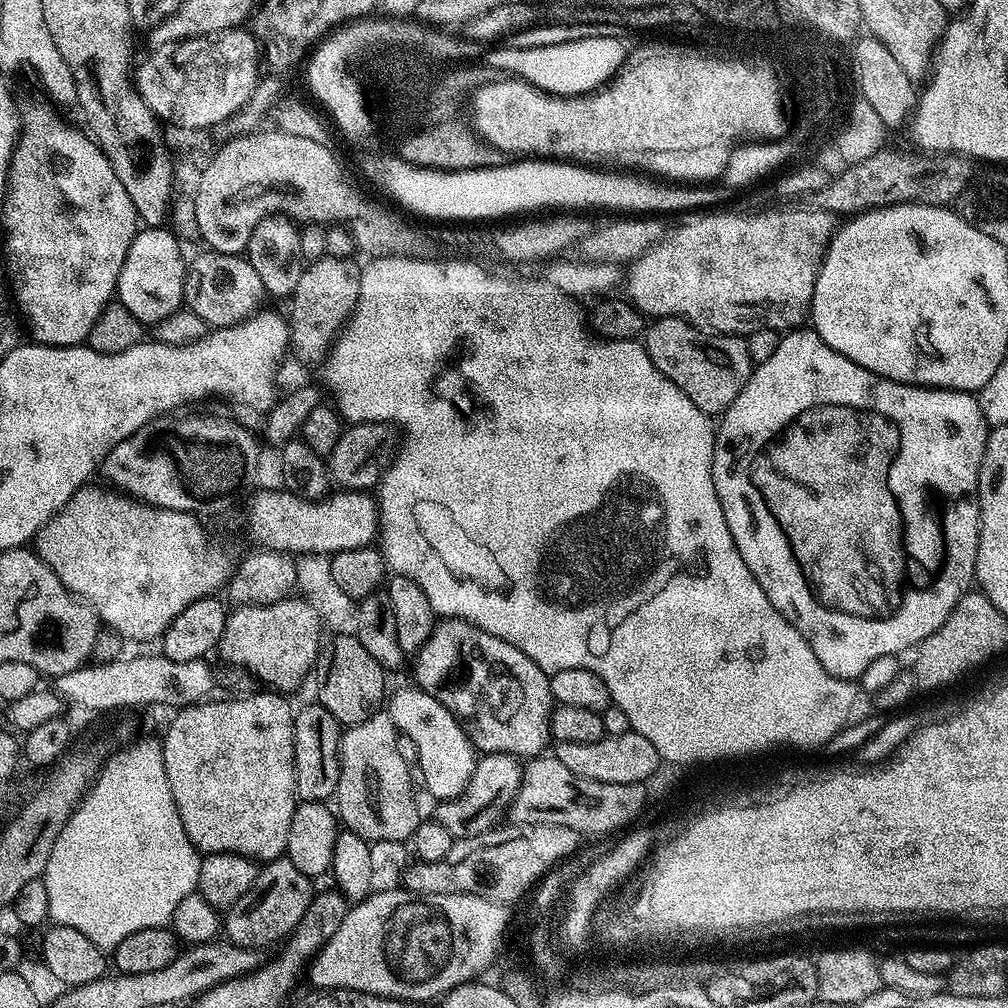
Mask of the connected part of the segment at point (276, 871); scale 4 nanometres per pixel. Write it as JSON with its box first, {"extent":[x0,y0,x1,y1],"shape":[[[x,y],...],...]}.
{"extent":[222,858,314,950],"shape":[[[286,858],[269,860],[257,871],[254,886],[234,902],[234,906],[227,909],[222,920],[222,932],[227,943],[237,944],[240,948],[261,950],[271,944],[279,945],[291,935],[302,916],[309,909],[314,895],[313,877],[302,874],[294,862]]]}

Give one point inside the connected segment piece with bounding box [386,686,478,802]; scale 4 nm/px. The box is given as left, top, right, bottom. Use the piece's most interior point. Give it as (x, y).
(446, 758)

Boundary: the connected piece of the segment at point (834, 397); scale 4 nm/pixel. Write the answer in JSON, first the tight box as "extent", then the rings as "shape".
{"extent":[712,326,990,681],"shape":[[[801,326],[785,331],[778,342],[778,350],[774,350],[766,362],[753,367],[746,386],[742,386],[738,396],[719,417],[714,431],[712,481],[726,526],[730,528],[730,538],[734,538],[742,562],[746,562],[758,586],[762,586],[774,610],[806,638],[810,650],[814,650],[818,662],[822,662],[831,676],[855,681],[874,658],[903,654],[907,648],[915,649],[946,622],[956,603],[973,587],[980,537],[980,503],[976,501],[976,487],[980,459],[990,431],[980,401],[973,393],[952,392],[949,388],[920,388],[916,384],[887,380],[838,354],[811,327]]]}

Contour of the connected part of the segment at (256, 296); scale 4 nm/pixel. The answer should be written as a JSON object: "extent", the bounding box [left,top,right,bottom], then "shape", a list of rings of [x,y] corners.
{"extent":[184,250,265,329],"shape":[[[203,250],[189,259],[184,274],[184,304],[198,314],[209,329],[229,328],[252,313],[265,297],[262,280],[254,266],[240,254],[226,254],[222,250]]]}

